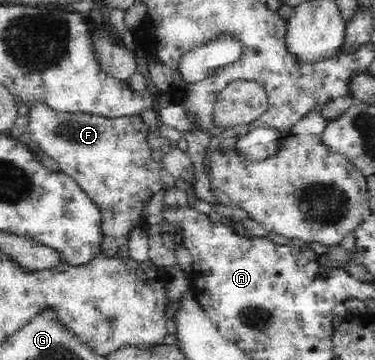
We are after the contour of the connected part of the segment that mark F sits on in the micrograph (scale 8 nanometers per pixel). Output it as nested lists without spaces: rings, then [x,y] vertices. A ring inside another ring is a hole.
[[[47,99],[33,101],[28,105],[27,135],[59,165],[60,172],[73,176],[79,187],[99,206],[103,220],[103,245],[105,255],[117,255],[123,245],[129,241],[129,232],[136,225],[143,224],[143,211],[155,193],[165,188],[161,179],[161,167],[153,160],[148,138],[152,136],[149,128],[139,115],[109,119],[102,115],[87,112],[57,111],[48,105]]]

